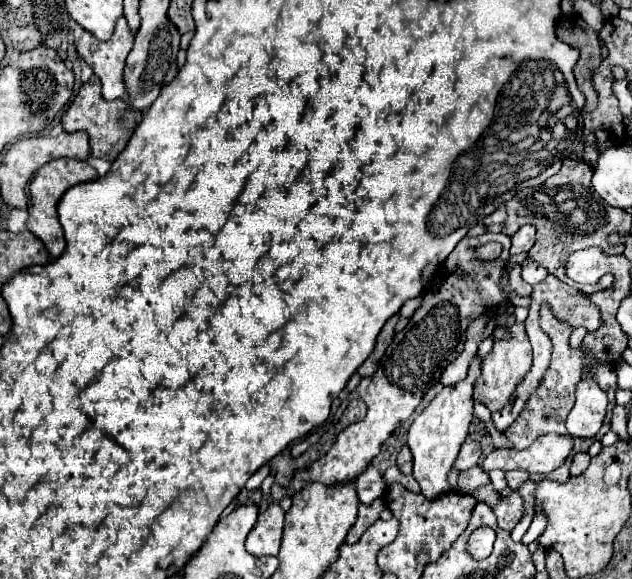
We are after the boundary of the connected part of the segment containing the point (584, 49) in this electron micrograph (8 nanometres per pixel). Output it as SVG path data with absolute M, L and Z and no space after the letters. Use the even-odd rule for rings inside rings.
M563 16L559 18L559 26L557 26L557 34L563 42L567 42L569 46L579 50L579 60L573 68L577 86L581 88L583 96L585 96L585 112L595 110L595 102L597 102L597 94L593 90L591 84L591 70L597 68L601 64L601 46L599 46L599 36L593 28L587 26L587 22L579 16Z

